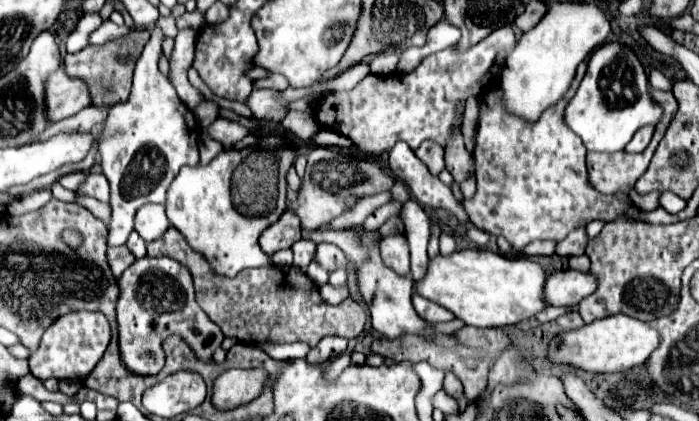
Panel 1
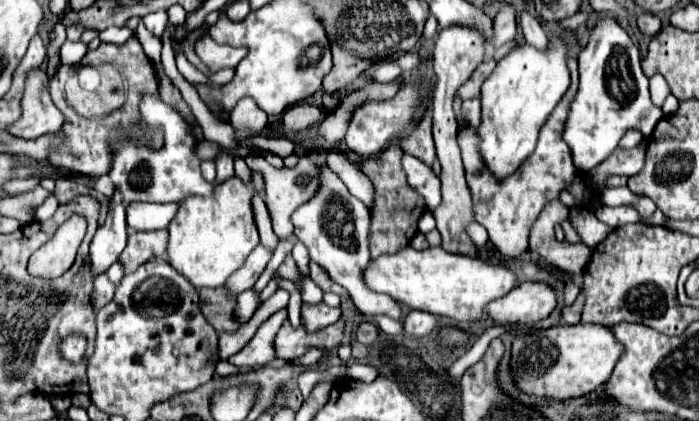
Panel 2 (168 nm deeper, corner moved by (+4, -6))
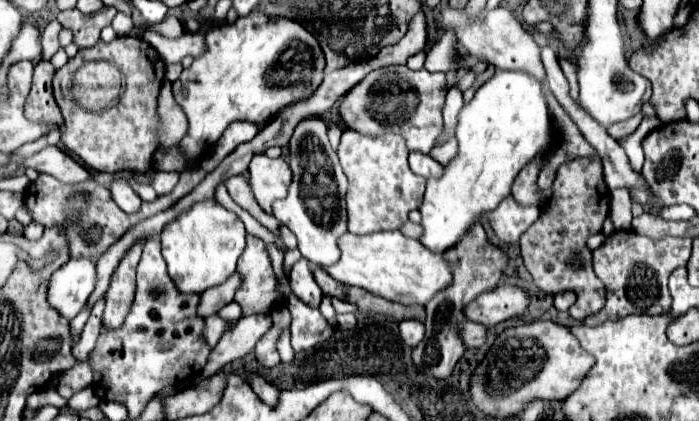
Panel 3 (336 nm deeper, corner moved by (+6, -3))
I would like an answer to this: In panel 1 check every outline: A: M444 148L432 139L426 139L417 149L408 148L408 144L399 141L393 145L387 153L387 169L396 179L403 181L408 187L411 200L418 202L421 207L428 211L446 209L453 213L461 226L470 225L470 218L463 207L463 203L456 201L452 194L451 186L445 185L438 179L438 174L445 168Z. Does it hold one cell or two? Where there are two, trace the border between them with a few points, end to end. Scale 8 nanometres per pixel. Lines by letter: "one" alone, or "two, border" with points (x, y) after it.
A: two, border (415, 150), (414, 153), (436, 176)

